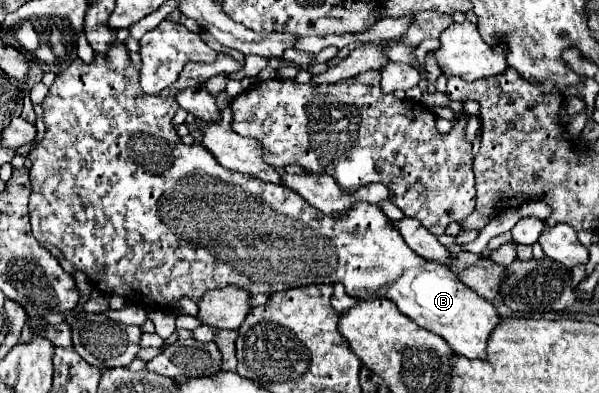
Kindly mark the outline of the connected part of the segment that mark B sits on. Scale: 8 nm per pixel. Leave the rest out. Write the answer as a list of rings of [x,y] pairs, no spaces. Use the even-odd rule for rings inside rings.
[[[114,43],[108,51],[108,55],[96,55],[94,61],[90,65],[86,65],[84,61],[76,59],[66,71],[62,71],[54,85],[50,87],[46,99],[42,101],[42,109],[44,109],[44,123],[46,123],[46,135],[40,141],[40,145],[36,149],[32,149],[32,153],[28,155],[32,161],[32,169],[30,169],[30,183],[32,183],[32,195],[30,195],[30,223],[32,223],[32,235],[38,241],[48,241],[52,243],[56,249],[62,251],[62,255],[80,271],[84,271],[90,279],[92,285],[96,285],[102,293],[108,295],[122,295],[128,303],[134,305],[142,305],[142,307],[150,307],[150,309],[174,309],[176,303],[186,295],[192,301],[200,301],[200,297],[210,291],[210,289],[220,289],[224,285],[236,285],[248,293],[264,293],[264,295],[272,295],[276,291],[286,291],[292,287],[302,287],[302,285],[314,285],[314,283],[342,283],[346,287],[346,293],[350,297],[358,297],[358,299],[390,299],[392,303],[396,303],[396,307],[408,315],[410,319],[414,319],[420,327],[442,335],[448,345],[458,353],[464,355],[468,359],[486,359],[486,345],[488,339],[494,331],[494,327],[500,323],[500,315],[496,311],[496,307],[478,297],[472,289],[468,289],[456,273],[452,273],[448,267],[444,267],[442,263],[432,263],[428,259],[422,259],[420,255],[416,255],[400,237],[400,233],[390,225],[390,219],[382,213],[382,209],[378,205],[372,203],[358,203],[356,207],[352,207],[352,211],[348,211],[346,215],[320,215],[320,211],[316,211],[314,207],[308,207],[308,203],[304,203],[304,199],[300,199],[300,195],[296,195],[294,191],[288,191],[282,185],[276,183],[264,183],[262,179],[252,179],[250,175],[240,175],[234,171],[228,171],[224,167],[220,167],[220,163],[216,163],[216,159],[212,159],[212,155],[200,147],[198,143],[194,145],[184,145],[180,141],[180,137],[174,131],[172,125],[172,117],[178,109],[176,105],[176,93],[184,87],[190,85],[204,85],[210,77],[214,77],[216,73],[238,73],[242,71],[244,65],[236,59],[232,59],[230,55],[220,53],[216,57],[214,63],[186,63],[180,77],[176,79],[176,83],[172,83],[172,87],[166,87],[164,91],[160,91],[160,95],[144,95],[144,91],[140,91],[140,71],[132,65],[130,57],[128,57],[128,49],[122,43]]]

